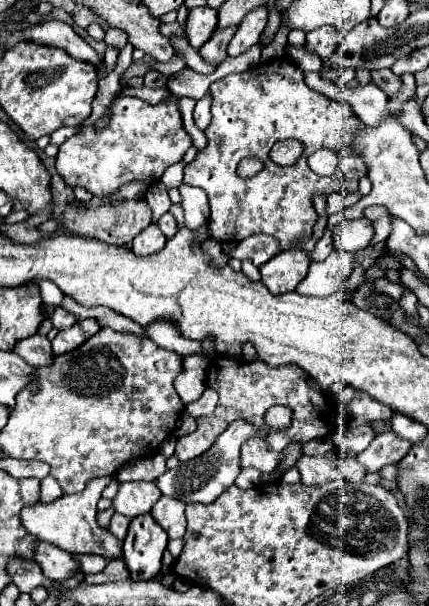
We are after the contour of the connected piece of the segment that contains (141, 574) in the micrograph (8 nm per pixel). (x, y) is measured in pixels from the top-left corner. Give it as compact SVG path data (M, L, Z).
M151 512L131 520L123 540L123 560L133 580L153 580L161 574L161 556L167 542L165 530L153 520Z

